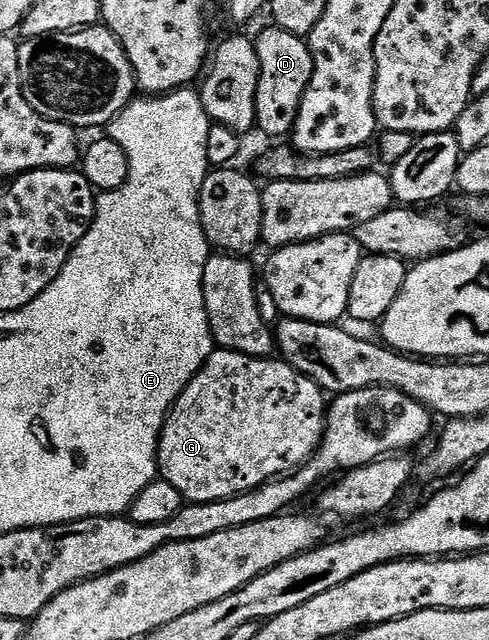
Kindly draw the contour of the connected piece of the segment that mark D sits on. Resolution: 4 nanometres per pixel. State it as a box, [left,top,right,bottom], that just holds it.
[255,27,312,138]

